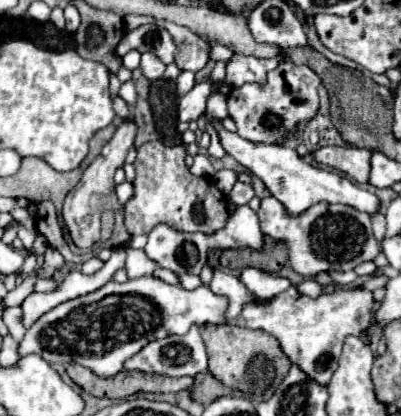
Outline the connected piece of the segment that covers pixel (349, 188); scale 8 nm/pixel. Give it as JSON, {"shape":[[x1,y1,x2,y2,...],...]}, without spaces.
{"shape":[[212,121,212,127,218,133,218,139,220,139,220,145,224,147,224,151,228,155,232,155,240,165,244,165,252,175,260,177,264,181,264,185,270,189,270,193,280,203,284,203,284,207,288,209,290,215,300,215,308,207,312,207,320,201,350,205,358,211,366,211,368,215,374,215,376,211,380,211,380,199,374,193,354,185,340,173,312,167,292,149,292,145,254,145,254,143,238,137,232,131,226,131,222,121]]}

